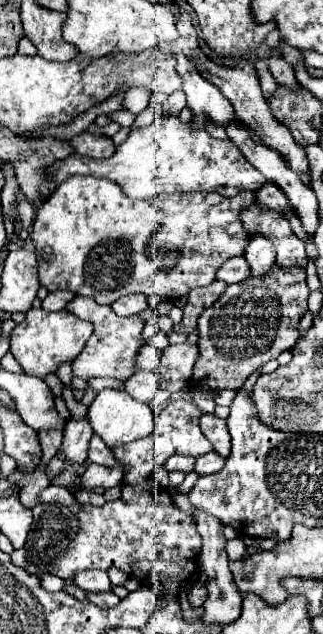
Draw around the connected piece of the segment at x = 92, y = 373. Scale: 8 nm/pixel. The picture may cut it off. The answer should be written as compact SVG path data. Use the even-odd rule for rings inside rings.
M74 297L66 305L68 313L74 313L82 321L90 321L94 325L94 335L86 343L86 349L74 359L72 373L82 379L90 377L114 377L120 381L126 381L136 371L136 355L142 347L140 333L144 329L144 321L138 315L132 317L120 317L110 307L100 307L94 299L88 297Z

